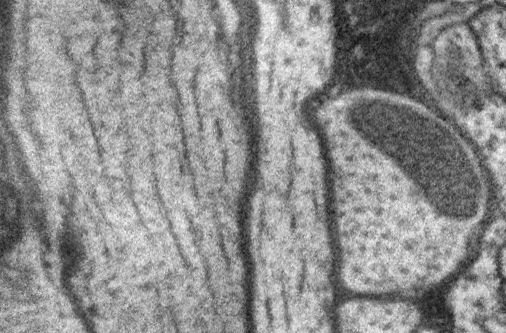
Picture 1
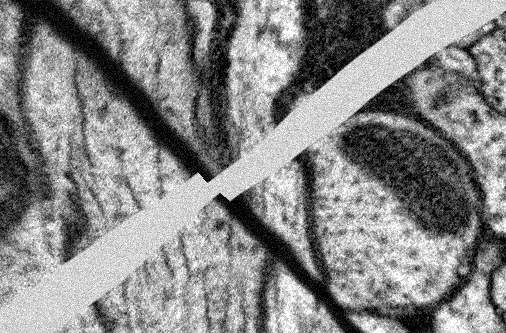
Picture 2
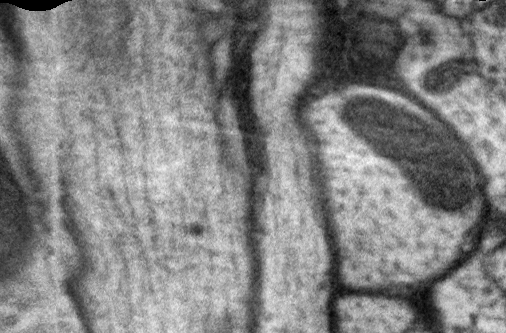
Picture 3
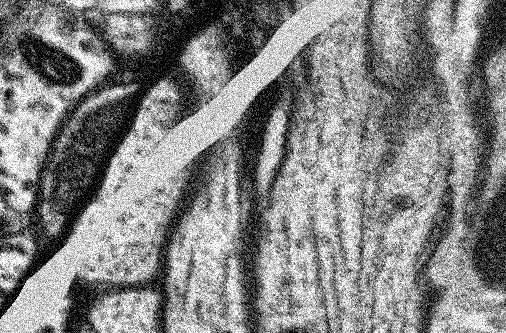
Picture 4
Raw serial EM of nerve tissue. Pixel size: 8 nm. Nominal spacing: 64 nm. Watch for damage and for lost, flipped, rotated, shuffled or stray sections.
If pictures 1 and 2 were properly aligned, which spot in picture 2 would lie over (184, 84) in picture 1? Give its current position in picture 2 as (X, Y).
(158, 95)

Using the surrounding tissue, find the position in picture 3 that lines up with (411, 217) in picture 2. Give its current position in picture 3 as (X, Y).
(421, 196)

